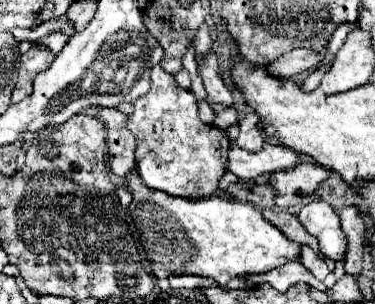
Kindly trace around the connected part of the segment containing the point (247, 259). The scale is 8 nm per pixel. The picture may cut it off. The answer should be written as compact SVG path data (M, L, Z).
M136 172L128 176L126 188L134 196L130 210L140 228L144 260L156 278L192 274L212 278L220 286L226 286L228 280L236 276L262 272L300 258L300 244L286 238L250 204L220 196L210 196L206 200L166 196L166 192L146 188Z

